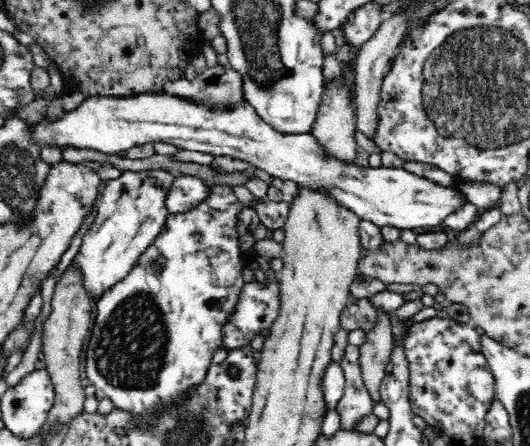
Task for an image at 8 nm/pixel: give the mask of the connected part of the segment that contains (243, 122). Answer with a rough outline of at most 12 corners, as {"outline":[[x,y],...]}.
{"outline":[[88,96],[25,122],[40,150],[236,157],[379,228],[464,205],[405,169],[281,133],[244,97]]}

